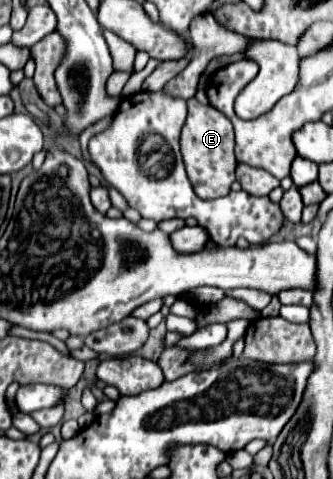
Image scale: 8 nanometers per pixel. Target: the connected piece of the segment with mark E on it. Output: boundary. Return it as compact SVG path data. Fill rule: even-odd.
M189 99L189 115L181 131L181 153L187 177L201 199L217 199L225 197L231 191L231 183L235 181L237 159L233 155L235 137L231 121L219 113L211 105L203 105L197 99Z

